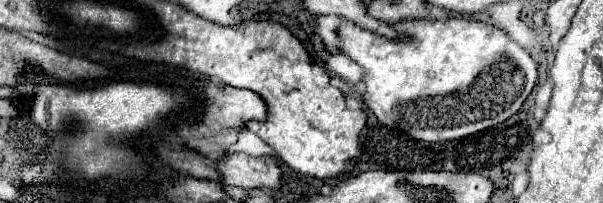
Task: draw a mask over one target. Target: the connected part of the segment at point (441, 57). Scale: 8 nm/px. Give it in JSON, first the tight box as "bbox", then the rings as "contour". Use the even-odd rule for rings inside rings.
{"bbox":[339,18,537,142],"contour":[[[449,18],[407,20],[393,24],[393,28],[401,32],[403,38],[391,40],[345,20],[339,28],[341,52],[365,68],[365,104],[373,110],[379,122],[397,128],[415,140],[447,142],[497,126],[519,112],[537,82],[535,60],[503,30],[491,24],[471,18]]]}

